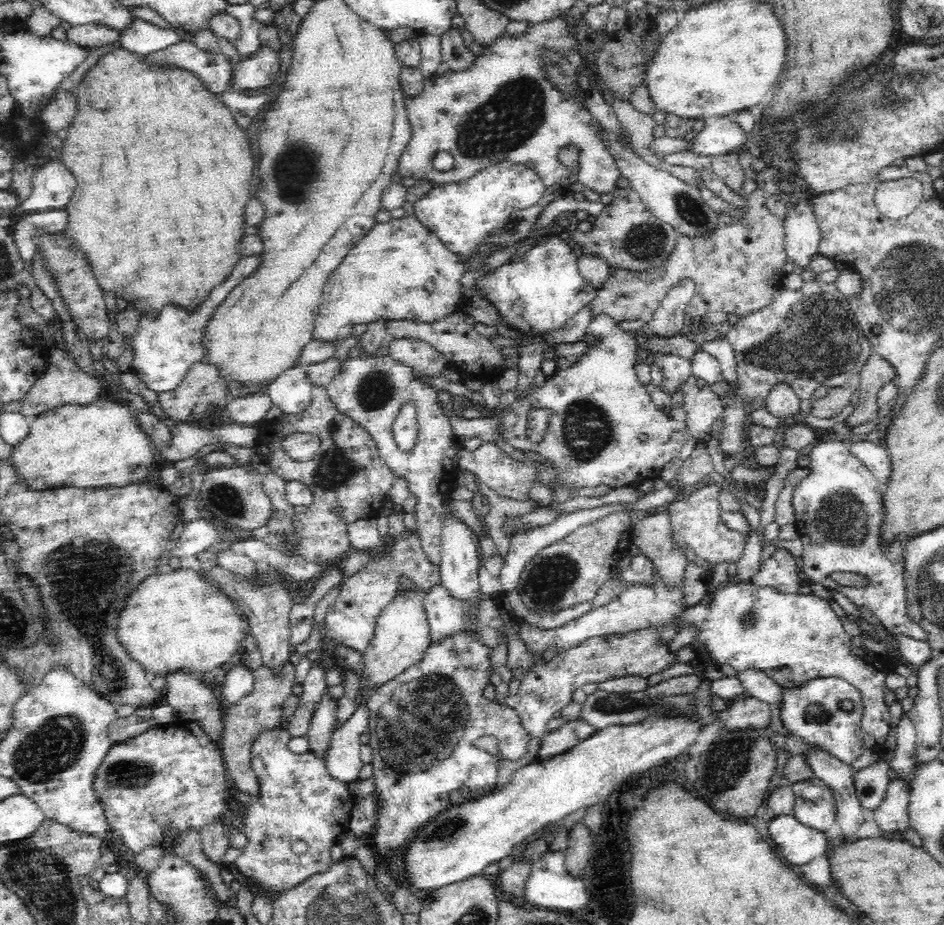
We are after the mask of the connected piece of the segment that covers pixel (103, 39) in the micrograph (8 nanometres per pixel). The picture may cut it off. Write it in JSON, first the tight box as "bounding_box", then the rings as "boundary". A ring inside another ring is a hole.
{"bounding_box":[66,22,120,47],"boundary":[[[89,22],[66,30],[67,42],[81,47],[106,46],[120,38],[120,30],[104,23]]]}

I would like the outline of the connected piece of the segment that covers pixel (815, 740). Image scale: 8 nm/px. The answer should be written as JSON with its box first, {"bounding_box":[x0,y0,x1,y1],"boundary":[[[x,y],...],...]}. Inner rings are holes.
{"bounding_box":[781,677,864,764],"boundary":[[[838,677],[813,678],[799,685],[781,688],[781,719],[782,724],[804,741],[812,743],[840,760],[850,764],[862,754],[864,749],[864,732],[861,720],[864,706],[861,693],[847,680]],[[850,700],[852,708],[840,708],[840,702]]]}

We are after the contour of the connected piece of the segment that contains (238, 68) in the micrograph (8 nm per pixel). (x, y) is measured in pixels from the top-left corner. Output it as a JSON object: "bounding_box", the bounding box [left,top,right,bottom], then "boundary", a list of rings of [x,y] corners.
{"bounding_box":[234,46,279,97],"boundary":[[[263,46],[252,58],[234,66],[234,84],[241,97],[253,96],[257,89],[272,86],[279,74],[279,56],[269,46]]]}

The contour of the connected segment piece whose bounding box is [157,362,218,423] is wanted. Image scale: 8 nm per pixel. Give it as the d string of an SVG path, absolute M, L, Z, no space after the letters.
M195 363L188 369L180 384L168 392L158 393L158 404L170 420L186 422L192 414L192 408L206 386L217 381L218 371L212 365Z

